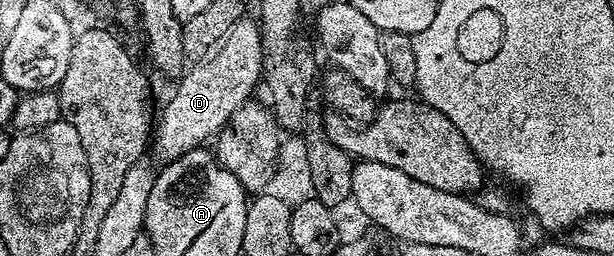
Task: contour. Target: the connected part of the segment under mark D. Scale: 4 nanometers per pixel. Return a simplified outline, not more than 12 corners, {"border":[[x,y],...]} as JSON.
{"border":[[243,17],[182,74],[152,137],[159,166],[222,132],[262,81]]}

